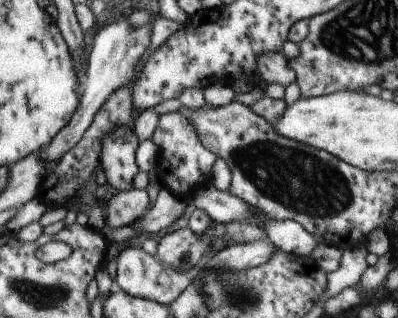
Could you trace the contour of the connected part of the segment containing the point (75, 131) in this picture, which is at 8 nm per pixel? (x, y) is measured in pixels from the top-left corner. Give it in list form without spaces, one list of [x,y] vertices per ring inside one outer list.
[[[128,17],[120,19],[104,25],[94,33],[93,44],[87,57],[87,65],[82,79],[82,94],[79,97],[79,105],[70,117],[67,129],[61,129],[57,133],[57,137],[53,137],[53,141],[39,150],[41,157],[45,159],[45,163],[55,162],[56,160],[69,151],[80,135],[89,127],[95,112],[101,107],[102,103],[107,101],[107,97],[117,91],[119,87],[129,85],[135,77],[135,65],[139,61],[139,57],[143,55],[143,51],[147,51],[149,43],[151,43],[151,27],[149,23],[133,29],[129,23]]]

